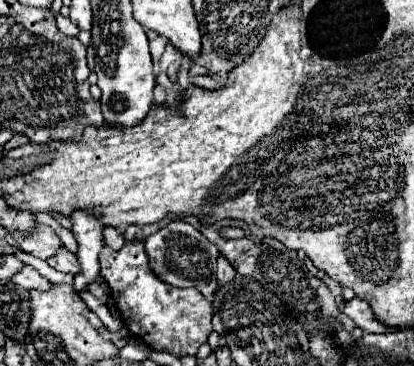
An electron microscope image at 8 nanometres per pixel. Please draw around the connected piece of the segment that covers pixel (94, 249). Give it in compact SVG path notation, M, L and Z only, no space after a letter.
M76 210L70 216L74 228L72 234L78 240L78 260L82 264L82 272L74 278L74 288L78 290L86 290L86 286L96 280L100 276L100 262L98 262L98 254L104 248L102 244L102 222L84 212L84 210Z

